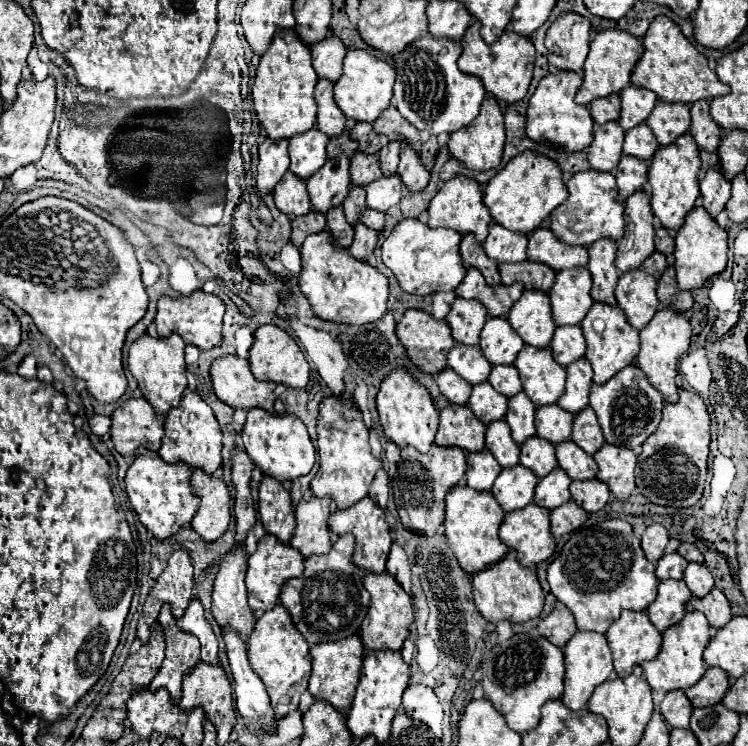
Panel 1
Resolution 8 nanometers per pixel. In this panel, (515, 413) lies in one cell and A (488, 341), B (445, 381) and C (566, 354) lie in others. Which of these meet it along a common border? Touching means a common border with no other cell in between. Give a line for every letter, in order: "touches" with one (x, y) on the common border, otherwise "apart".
A: apart
B: apart
C: apart

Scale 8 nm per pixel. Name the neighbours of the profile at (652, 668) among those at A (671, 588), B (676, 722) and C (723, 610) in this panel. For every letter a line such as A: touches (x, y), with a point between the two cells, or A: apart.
A: touches (674, 624)
B: touches (676, 690)
C: touches (703, 614)

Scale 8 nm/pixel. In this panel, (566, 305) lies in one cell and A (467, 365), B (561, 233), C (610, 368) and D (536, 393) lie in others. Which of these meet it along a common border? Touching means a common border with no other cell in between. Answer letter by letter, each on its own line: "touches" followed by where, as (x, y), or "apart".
A: apart
B: apart
C: touches (587, 313)
D: apart

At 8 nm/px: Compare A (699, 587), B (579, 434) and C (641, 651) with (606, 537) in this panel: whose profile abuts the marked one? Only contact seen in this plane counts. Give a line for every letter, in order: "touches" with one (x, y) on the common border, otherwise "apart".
A: apart
B: apart
C: touches (619, 617)

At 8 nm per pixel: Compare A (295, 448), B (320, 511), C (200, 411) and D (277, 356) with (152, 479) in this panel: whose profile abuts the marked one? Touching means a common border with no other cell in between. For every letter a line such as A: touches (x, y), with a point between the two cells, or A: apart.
A: apart
B: apart
C: touches (173, 463)
D: apart

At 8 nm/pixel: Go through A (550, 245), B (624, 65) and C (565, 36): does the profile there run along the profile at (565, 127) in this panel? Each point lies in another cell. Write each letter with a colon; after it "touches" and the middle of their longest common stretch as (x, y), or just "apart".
A: apart
B: touches (576, 92)
C: touches (566, 71)

